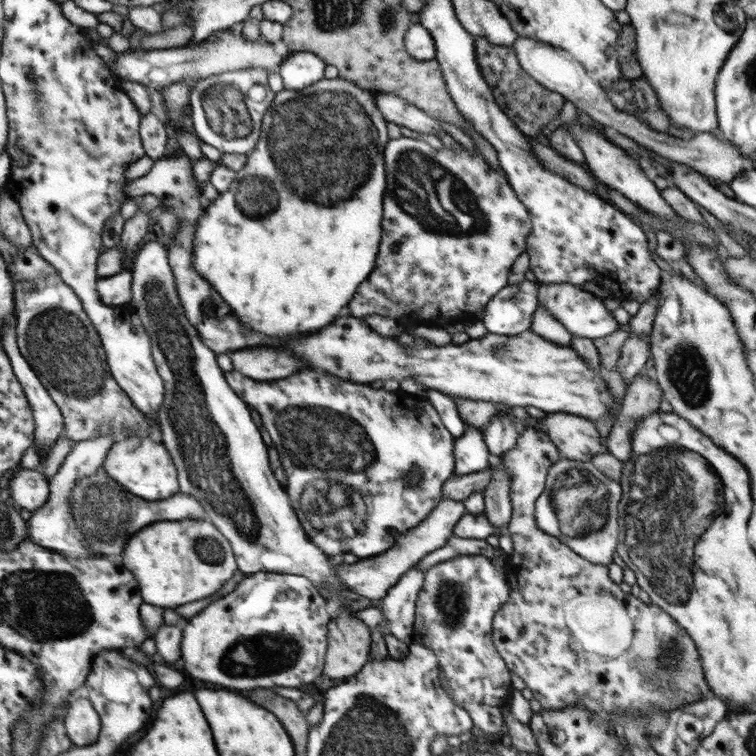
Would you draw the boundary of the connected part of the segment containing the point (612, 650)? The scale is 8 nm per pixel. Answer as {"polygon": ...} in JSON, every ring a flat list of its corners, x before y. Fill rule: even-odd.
{"polygon":[[525,428,518,437,518,442,514,448,505,452,502,456,502,464,508,468,508,476,511,476,511,505,512,516,509,520,507,532,513,540,513,555,507,556,508,562,504,566,505,575,507,576,508,586,510,587,510,598,504,603,502,608,496,612,493,618,493,629,491,630,494,646,497,648,498,654,505,660,508,670,518,674,524,680,526,688,533,692,533,697,542,704,542,709,562,710,567,709,567,705,584,705,585,709,591,712,591,719,596,721,598,725,608,725,616,731,620,737,623,736,623,722,619,719,624,711,628,711,637,725,647,734,647,716,650,704,660,706,666,712,673,711,676,708,685,708,690,703,696,703,700,699,706,699,712,696,711,688,708,686,704,678,703,666,699,651,694,644,690,635,682,628,668,613,661,610,655,605,646,605,642,603,632,593,624,593,620,589,620,585,614,583,610,579,608,567,603,564,594,564,580,555,577,555,572,548,560,542,559,538,546,534,541,528,538,528,535,517,535,502,544,490,544,482,548,470,561,458,559,450,550,437,538,428]]}

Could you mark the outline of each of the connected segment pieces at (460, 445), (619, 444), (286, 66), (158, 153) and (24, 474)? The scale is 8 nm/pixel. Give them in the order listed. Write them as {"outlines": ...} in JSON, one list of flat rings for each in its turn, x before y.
{"outlines":[[[468,425,462,436,455,437,452,476,466,476,489,467,492,455,486,446,483,430]],[[646,369,630,382,621,403,619,415,606,439,606,450,622,462,632,455,632,433,637,424,660,409,663,393,658,382,648,379]],[[290,52,279,66,284,89,302,90,324,78,326,63,312,52]],[[147,113,141,118,139,133,145,154,153,159,160,159,166,152,168,130,160,117]],[[22,468,9,479,9,496,15,507,34,512,49,499,49,481,36,469]]]}

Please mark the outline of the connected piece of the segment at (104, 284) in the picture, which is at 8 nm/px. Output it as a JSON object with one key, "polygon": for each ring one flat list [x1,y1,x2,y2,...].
{"polygon":[[123,269,106,278,97,279,97,291,100,300,108,306,128,305,131,300,132,273]]}

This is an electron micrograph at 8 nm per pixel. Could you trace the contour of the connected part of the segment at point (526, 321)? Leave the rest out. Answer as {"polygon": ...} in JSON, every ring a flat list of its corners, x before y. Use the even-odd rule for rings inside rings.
{"polygon":[[524,279,518,285,508,285,503,288,496,296,493,296,483,310,481,327,491,334,500,334,504,336,516,336,528,331,532,325,532,317,539,307,537,297,536,280]]}

